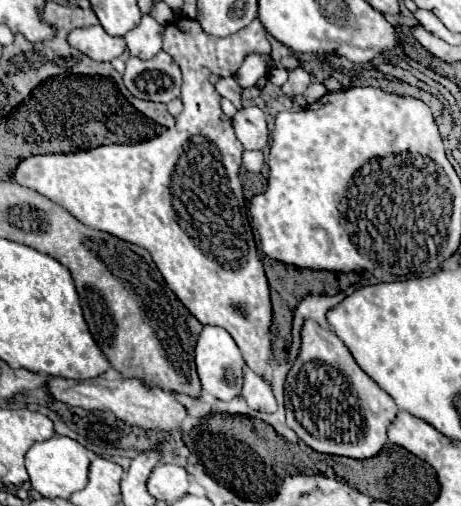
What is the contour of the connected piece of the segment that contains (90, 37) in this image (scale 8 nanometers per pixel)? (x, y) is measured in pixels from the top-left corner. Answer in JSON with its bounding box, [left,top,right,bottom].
[68,26,126,62]

